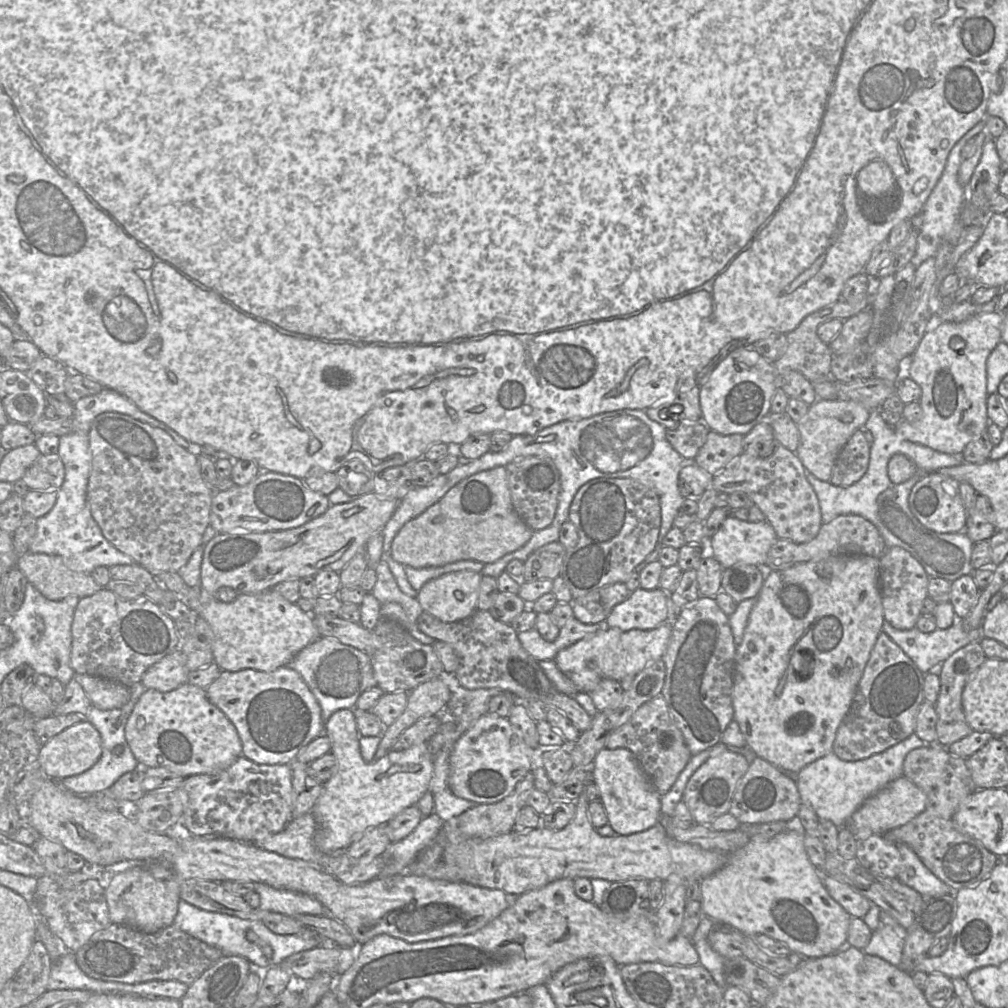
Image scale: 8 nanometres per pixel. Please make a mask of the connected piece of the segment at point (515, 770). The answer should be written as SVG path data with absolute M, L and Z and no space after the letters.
M488 712L455 742L449 757L449 787L457 797L477 805L498 802L531 771L533 750L507 717Z

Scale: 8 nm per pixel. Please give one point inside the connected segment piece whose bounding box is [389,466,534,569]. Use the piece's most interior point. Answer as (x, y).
(475, 520)

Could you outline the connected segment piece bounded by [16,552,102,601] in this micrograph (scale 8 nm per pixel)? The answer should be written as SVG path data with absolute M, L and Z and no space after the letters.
M28 552L18 558L16 566L29 584L32 584L45 598L52 601L63 600L68 596L80 598L91 596L102 588L92 578L91 574L70 570L62 558L57 555Z

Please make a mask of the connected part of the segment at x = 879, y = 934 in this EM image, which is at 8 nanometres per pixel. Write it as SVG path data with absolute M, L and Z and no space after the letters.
M881 925L873 931L872 938L868 945L862 950L871 955L877 955L893 965L900 966L902 951L905 944L904 929L891 925Z

